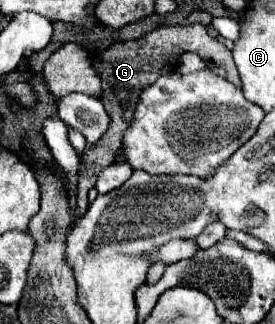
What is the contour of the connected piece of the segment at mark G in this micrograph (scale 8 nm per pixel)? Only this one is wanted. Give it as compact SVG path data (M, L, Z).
M192 24L188 26L164 26L158 28L150 34L146 34L140 40L130 40L130 42L118 42L114 46L110 46L102 56L100 56L100 64L96 62L96 70L100 72L102 78L102 102L104 108L108 108L110 116L112 116L112 124L108 128L108 132L102 136L100 144L92 146L84 156L86 156L86 164L92 164L94 174L100 174L100 170L104 170L106 166L110 166L116 156L122 150L122 138L126 128L130 126L130 120L134 116L136 104L140 100L140 94L146 86L150 86L160 72L174 72L180 66L180 56L184 52L194 52L198 54L202 60L210 60L210 64L218 64L218 66L226 66L226 78L240 86L240 78L238 78L238 70L236 64L232 60L230 50L220 44L216 38L212 38L208 34L208 30L202 24Z

